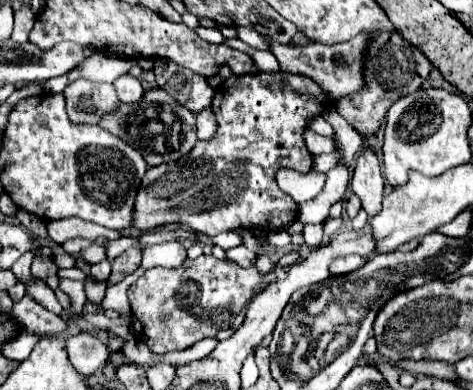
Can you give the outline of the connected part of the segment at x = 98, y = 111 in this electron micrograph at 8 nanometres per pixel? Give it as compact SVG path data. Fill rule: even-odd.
M74 80L64 90L66 110L74 122L98 124L108 110L116 110L118 98L112 84Z

